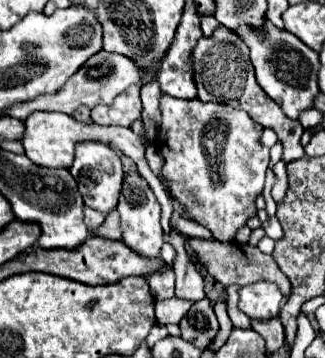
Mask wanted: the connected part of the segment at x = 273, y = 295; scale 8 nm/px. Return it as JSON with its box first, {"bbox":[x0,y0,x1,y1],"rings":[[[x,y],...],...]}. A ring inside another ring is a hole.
{"bbox":[239,283,281,319],"rings":[[[251,283],[239,289],[239,309],[251,319],[273,319],[281,309],[281,291],[275,283]]]}

